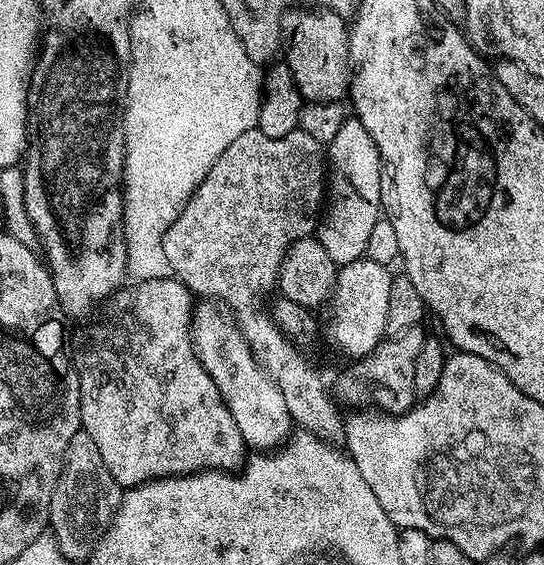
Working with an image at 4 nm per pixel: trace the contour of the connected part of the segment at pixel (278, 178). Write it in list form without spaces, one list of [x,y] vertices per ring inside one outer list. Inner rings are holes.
[[[298,128],[295,132],[291,132],[287,136],[283,136],[282,138],[272,138],[271,136],[263,136],[263,132],[259,129],[251,129],[247,132],[243,132],[243,136],[239,136],[239,140],[234,140],[233,143],[223,152],[223,156],[219,156],[219,160],[215,160],[215,164],[211,168],[211,172],[207,172],[207,176],[204,178],[203,181],[199,184],[199,188],[193,193],[192,198],[190,198],[188,204],[186,204],[183,209],[181,209],[181,215],[179,215],[176,220],[173,221],[171,224],[171,228],[167,228],[167,232],[163,238],[163,252],[167,252],[167,261],[171,263],[171,268],[173,269],[173,277],[177,279],[177,281],[183,283],[187,289],[190,290],[194,295],[200,296],[202,299],[205,300],[216,300],[218,303],[224,304],[229,313],[232,314],[234,320],[237,321],[237,326],[243,332],[243,336],[247,340],[247,344],[251,348],[251,352],[256,356],[257,363],[261,366],[265,367],[265,371],[269,373],[271,376],[271,380],[275,384],[275,388],[279,388],[279,392],[283,395],[283,401],[287,403],[287,412],[291,412],[291,416],[293,417],[294,423],[300,429],[309,431],[310,434],[316,434],[318,438],[324,440],[324,442],[331,442],[334,444],[341,444],[345,441],[345,420],[342,414],[342,411],[337,411],[338,403],[335,401],[334,395],[331,393],[331,382],[325,379],[325,374],[323,371],[320,370],[319,367],[316,366],[315,363],[312,362],[311,359],[308,358],[306,351],[302,349],[302,347],[297,346],[296,343],[293,342],[293,339],[289,337],[288,334],[281,328],[276,318],[273,317],[272,313],[267,309],[267,302],[265,306],[265,297],[268,296],[269,293],[276,291],[277,287],[277,278],[281,272],[281,265],[283,264],[283,260],[285,259],[285,254],[287,251],[297,243],[301,238],[308,238],[310,235],[314,233],[318,229],[319,226],[319,219],[322,217],[323,214],[323,203],[326,201],[327,198],[327,154],[326,151],[323,149],[322,143],[317,142],[311,136],[307,136],[307,132],[303,132],[301,129]]]

